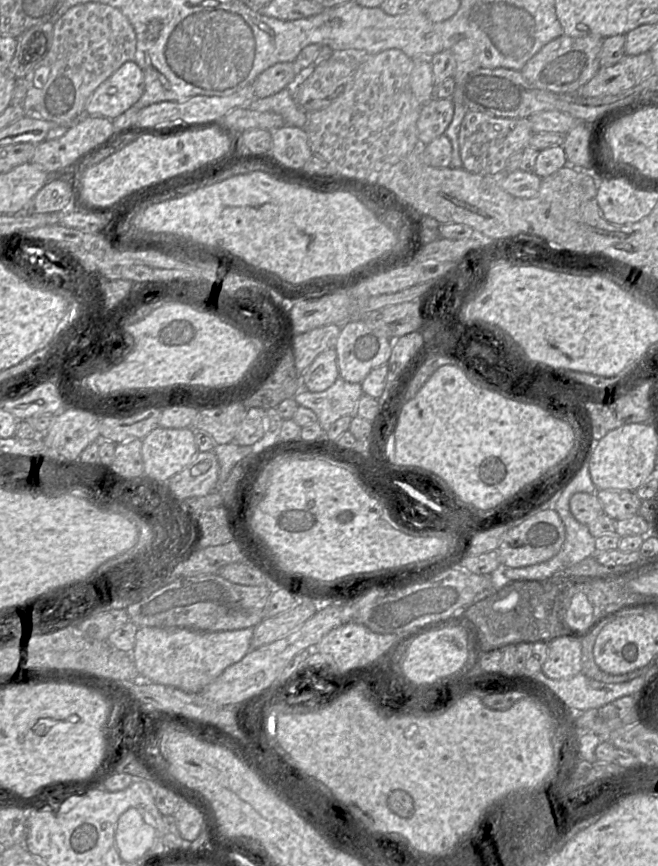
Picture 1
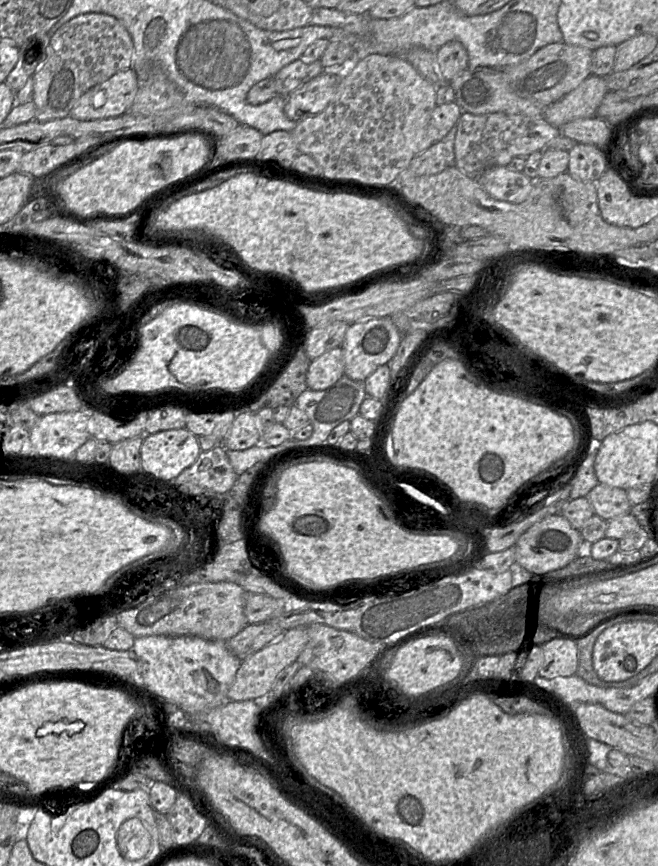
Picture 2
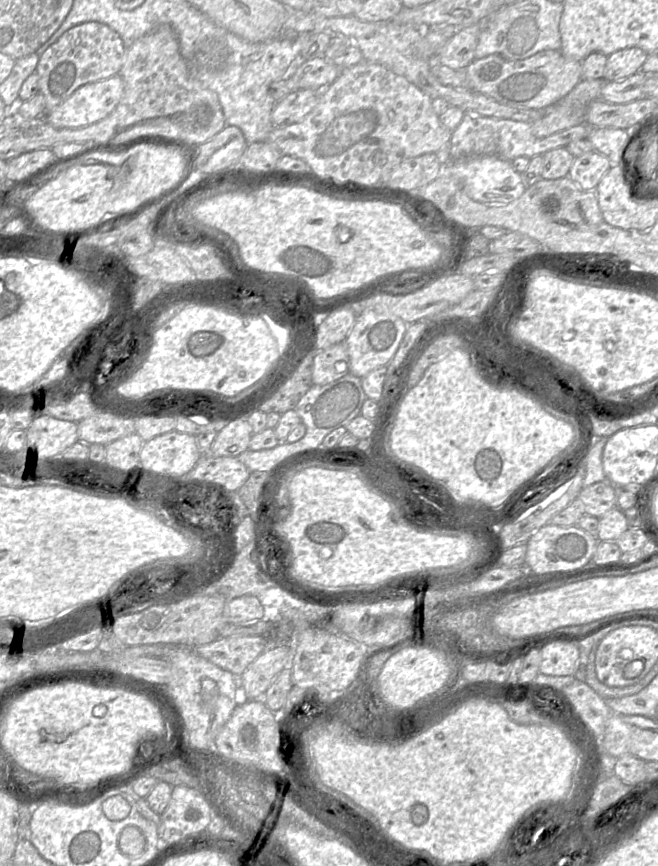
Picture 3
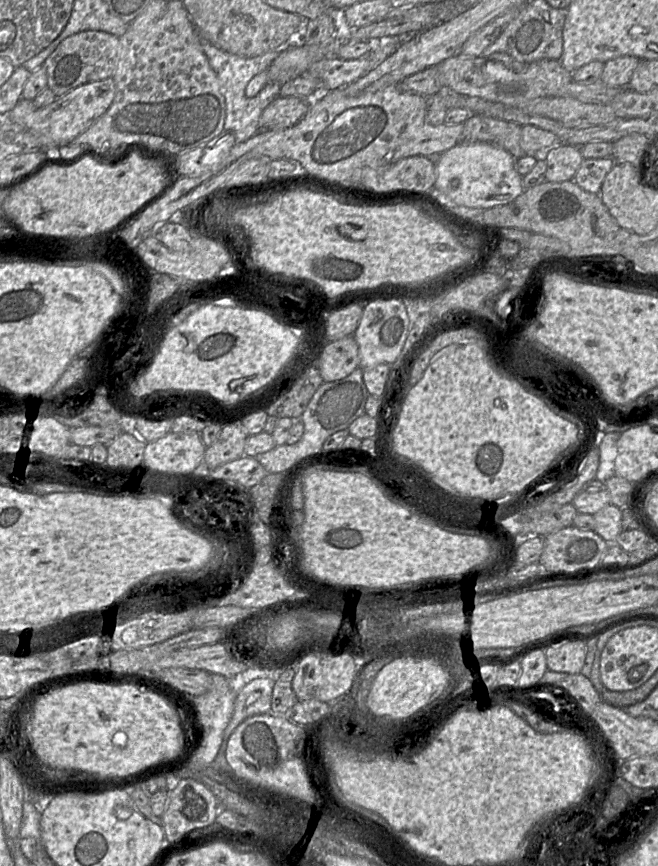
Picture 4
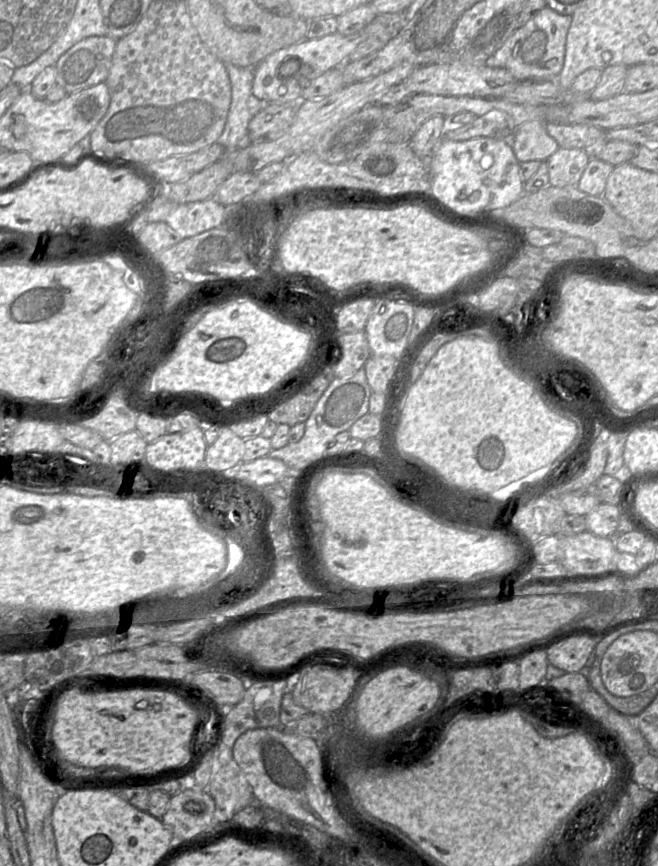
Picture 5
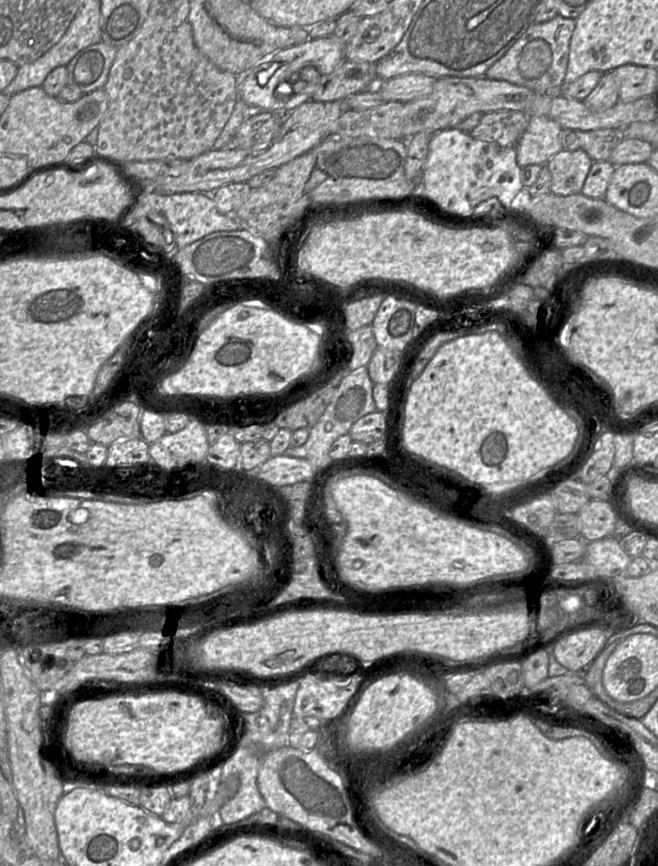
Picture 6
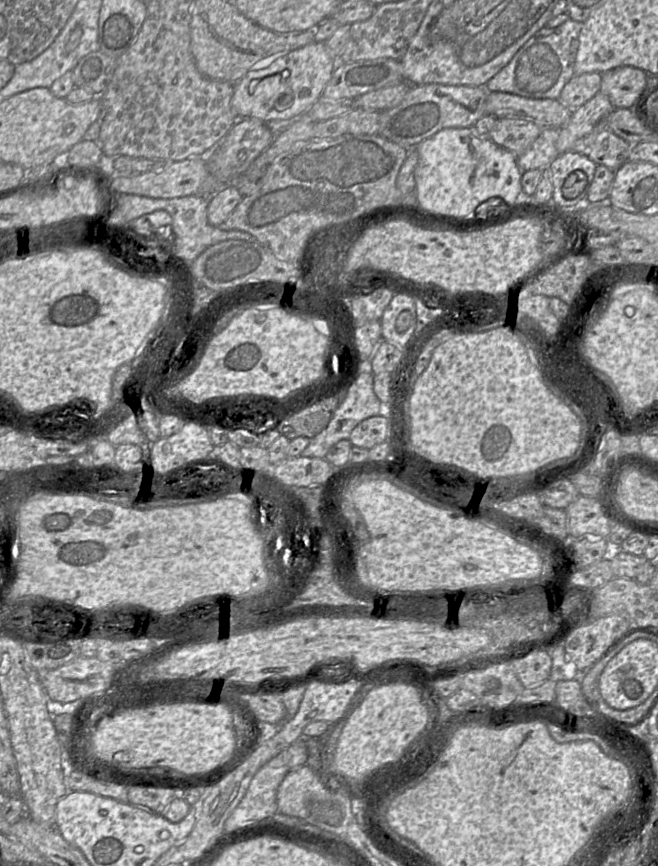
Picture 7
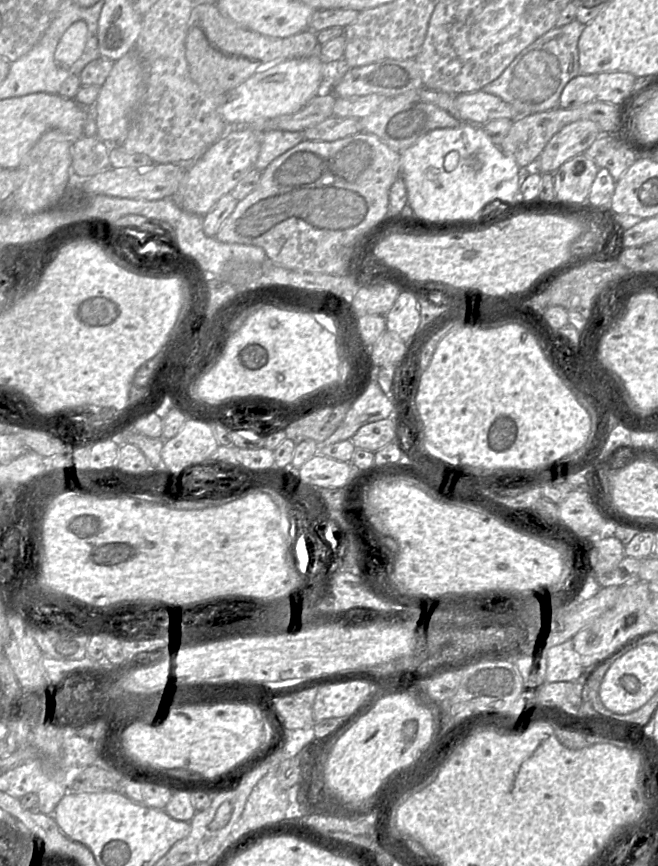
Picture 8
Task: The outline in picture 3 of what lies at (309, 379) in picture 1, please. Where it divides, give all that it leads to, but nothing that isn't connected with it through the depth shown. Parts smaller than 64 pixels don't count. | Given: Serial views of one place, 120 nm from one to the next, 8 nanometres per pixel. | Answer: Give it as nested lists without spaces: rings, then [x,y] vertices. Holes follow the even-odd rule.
[[[345,341],[318,350],[313,361],[312,381],[325,385],[336,381],[350,372],[350,359]]]

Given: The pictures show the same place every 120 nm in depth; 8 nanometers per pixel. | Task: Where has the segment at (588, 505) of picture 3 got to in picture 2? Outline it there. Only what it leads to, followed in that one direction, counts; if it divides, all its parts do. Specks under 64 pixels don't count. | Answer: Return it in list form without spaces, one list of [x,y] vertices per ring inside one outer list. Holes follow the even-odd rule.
[[[598,483],[586,496],[593,513],[610,520],[613,517],[629,514],[632,508],[626,490]]]

